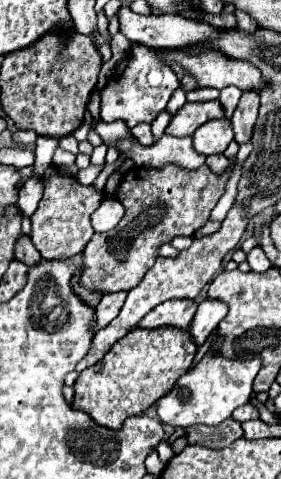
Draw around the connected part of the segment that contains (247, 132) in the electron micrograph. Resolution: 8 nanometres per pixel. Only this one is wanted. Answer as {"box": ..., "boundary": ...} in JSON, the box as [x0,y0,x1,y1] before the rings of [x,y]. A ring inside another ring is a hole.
{"box":[232,91,260,143],"boundary":[[[244,91],[234,115],[232,115],[232,127],[234,127],[234,139],[238,143],[248,143],[252,137],[252,127],[258,117],[258,105],[260,105],[260,93],[258,91]]]}

